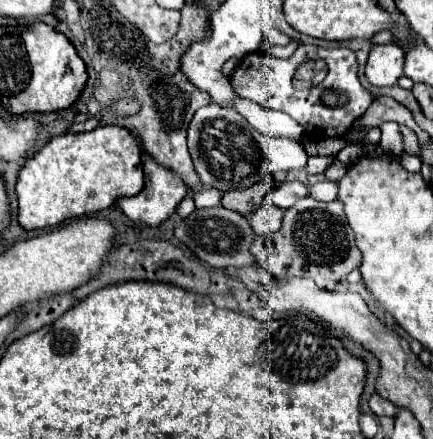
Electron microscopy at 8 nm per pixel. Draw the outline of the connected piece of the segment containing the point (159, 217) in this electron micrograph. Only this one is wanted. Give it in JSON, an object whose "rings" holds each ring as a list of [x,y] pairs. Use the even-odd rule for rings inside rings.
{"rings":[[[142,154],[142,166],[144,166],[144,188],[142,188],[142,192],[138,196],[132,196],[132,198],[120,198],[118,206],[122,208],[122,212],[132,222],[142,222],[148,226],[160,226],[164,220],[168,220],[176,212],[176,206],[186,198],[188,186],[184,184],[184,180],[178,174],[164,168],[162,164],[158,164],[148,154]]]}

